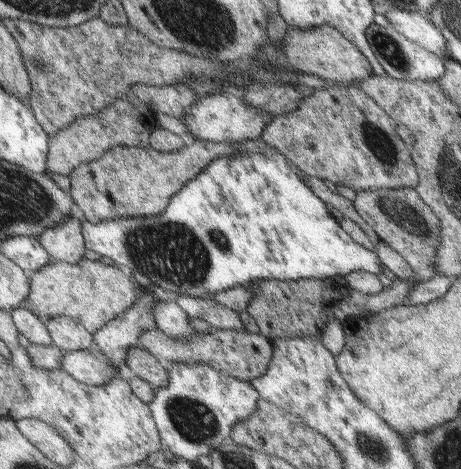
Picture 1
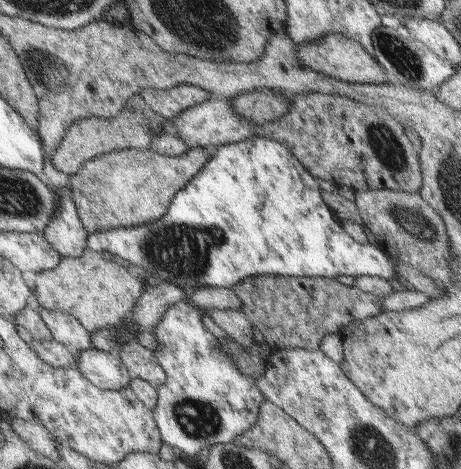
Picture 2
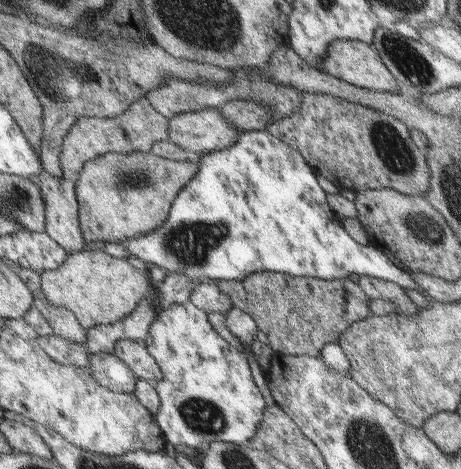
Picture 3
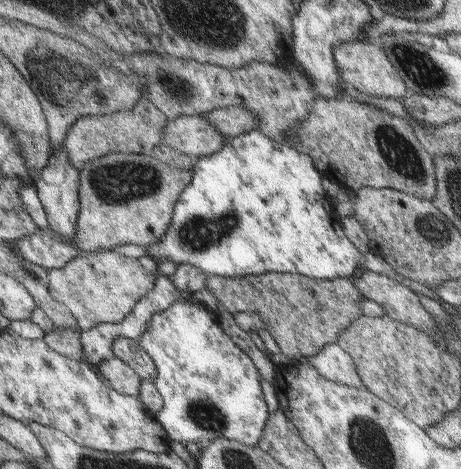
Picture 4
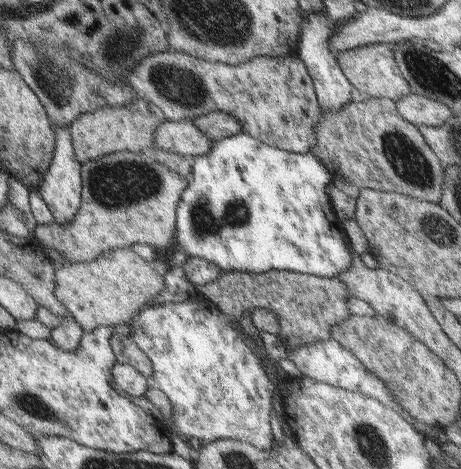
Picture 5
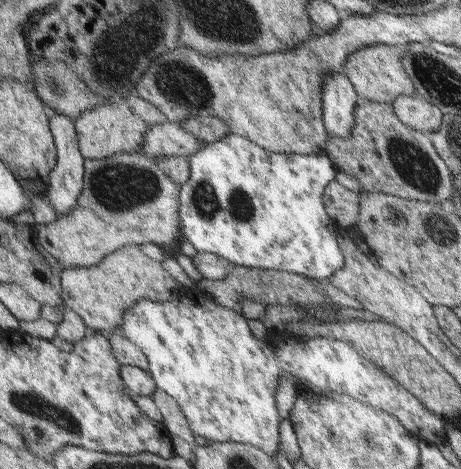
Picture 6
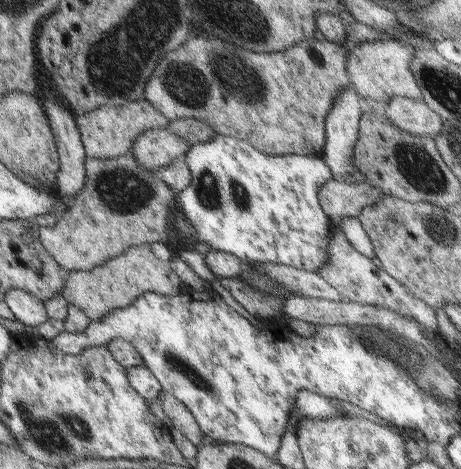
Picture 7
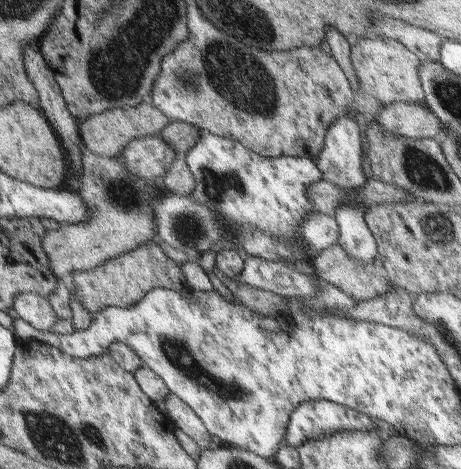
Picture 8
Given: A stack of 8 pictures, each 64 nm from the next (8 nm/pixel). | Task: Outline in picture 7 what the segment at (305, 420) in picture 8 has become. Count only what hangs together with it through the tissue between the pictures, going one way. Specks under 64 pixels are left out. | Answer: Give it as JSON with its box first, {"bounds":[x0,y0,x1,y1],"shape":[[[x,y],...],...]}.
{"bounds":[291,390,341,430],"shape":[[[301,390],[295,396],[295,414],[291,416],[291,428],[295,430],[295,424],[307,416],[309,420],[313,418],[333,418],[341,408],[333,402],[329,402],[325,396],[315,394],[311,390]]]}

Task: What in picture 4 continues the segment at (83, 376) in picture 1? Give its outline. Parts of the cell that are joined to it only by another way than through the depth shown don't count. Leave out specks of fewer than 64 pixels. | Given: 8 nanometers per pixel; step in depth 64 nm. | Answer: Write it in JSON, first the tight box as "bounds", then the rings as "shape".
{"bounds":[99,358,139,396],"shape":[[[119,358],[99,362],[99,374],[103,376],[103,380],[107,380],[109,388],[115,388],[115,392],[123,392],[125,396],[139,394],[139,376]]]}

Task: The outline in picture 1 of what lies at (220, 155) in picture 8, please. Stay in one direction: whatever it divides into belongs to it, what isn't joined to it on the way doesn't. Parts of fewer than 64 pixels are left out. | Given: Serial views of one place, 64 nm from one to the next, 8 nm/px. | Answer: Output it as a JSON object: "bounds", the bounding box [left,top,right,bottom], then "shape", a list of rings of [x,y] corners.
{"bounds":[81,140,381,298],"shape":[[[261,140],[255,142],[243,142],[241,146],[247,146],[245,156],[233,156],[233,158],[221,158],[211,162],[203,172],[199,172],[199,176],[195,176],[189,184],[185,184],[167,204],[167,208],[159,214],[159,216],[145,216],[145,218],[119,218],[119,220],[99,220],[99,222],[89,222],[87,218],[81,218],[81,234],[83,234],[83,242],[85,248],[105,256],[107,260],[113,260],[117,268],[121,268],[123,272],[127,272],[133,280],[133,284],[137,284],[137,288],[141,288],[143,292],[149,292],[149,288],[159,286],[161,290],[165,290],[171,298],[177,296],[191,296],[191,298],[209,298],[209,296],[217,296],[221,292],[239,288],[239,286],[249,286],[257,280],[343,280],[345,274],[357,272],[357,270],[365,270],[371,274],[379,274],[379,264],[381,260],[377,258],[375,252],[365,250],[363,246],[355,246],[355,242],[335,224],[335,220],[327,214],[327,210],[323,210],[321,198],[315,196],[311,192],[311,188],[307,188],[305,182],[299,180],[299,170],[285,160],[283,156],[279,156],[275,150],[267,148]]]}

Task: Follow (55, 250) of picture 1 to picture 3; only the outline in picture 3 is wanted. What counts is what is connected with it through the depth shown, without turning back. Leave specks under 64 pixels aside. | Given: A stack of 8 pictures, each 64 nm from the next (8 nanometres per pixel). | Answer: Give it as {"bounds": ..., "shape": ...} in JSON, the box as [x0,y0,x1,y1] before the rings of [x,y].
{"bounds":[39,172,87,256],"shape":[[[41,172],[39,188],[45,196],[45,234],[53,242],[57,242],[67,252],[67,256],[85,250],[87,242],[79,226],[75,180],[71,176],[63,176],[63,180],[57,180]]]}

